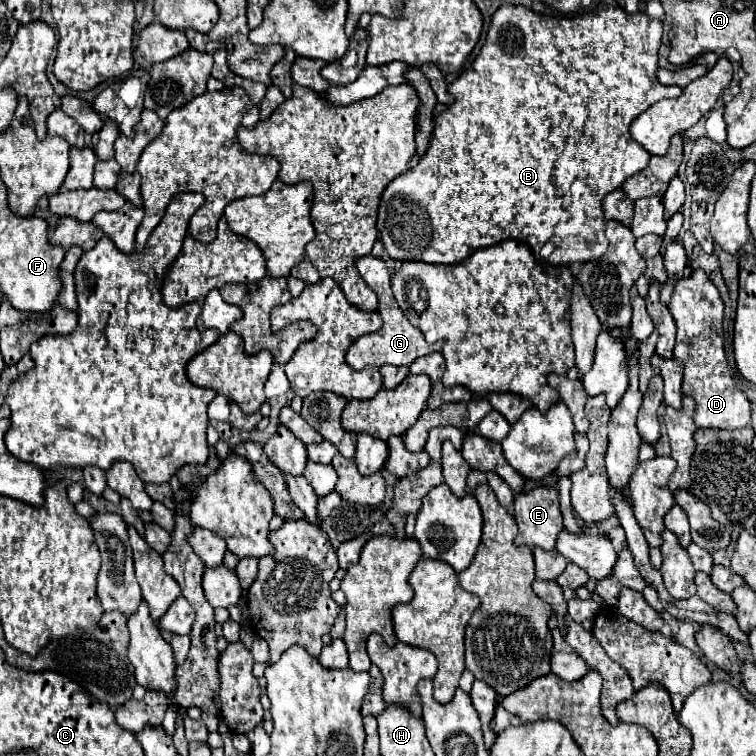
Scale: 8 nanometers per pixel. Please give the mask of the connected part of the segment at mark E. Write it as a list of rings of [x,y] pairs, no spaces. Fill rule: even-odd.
[[[534,488],[530,492],[516,494],[514,518],[518,522],[518,546],[526,544],[530,548],[540,546],[544,550],[552,550],[558,532],[564,528],[558,504],[558,490]]]

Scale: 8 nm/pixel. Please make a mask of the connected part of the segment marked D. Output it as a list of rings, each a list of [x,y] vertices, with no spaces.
[[[692,270],[688,276],[680,278],[674,286],[668,310],[674,316],[678,328],[674,358],[684,364],[684,394],[696,400],[694,424],[698,428],[750,426],[750,400],[742,390],[738,390],[726,362],[722,330],[724,302],[718,294],[718,288],[714,286],[714,282],[710,282],[706,272]]]

